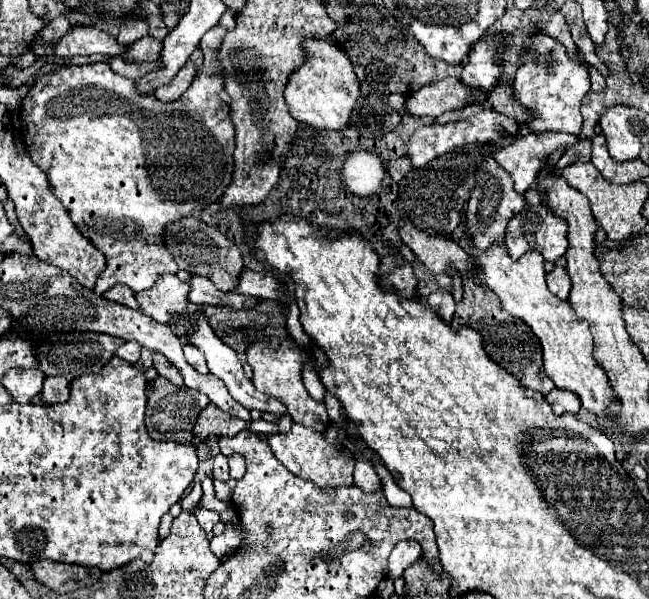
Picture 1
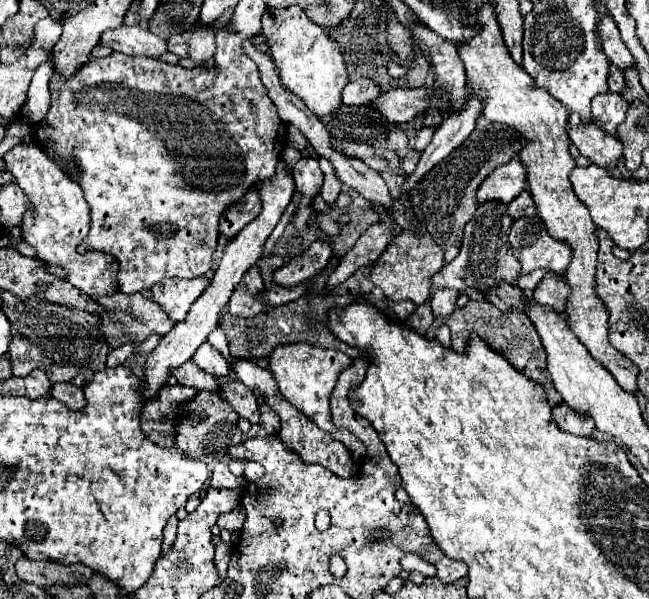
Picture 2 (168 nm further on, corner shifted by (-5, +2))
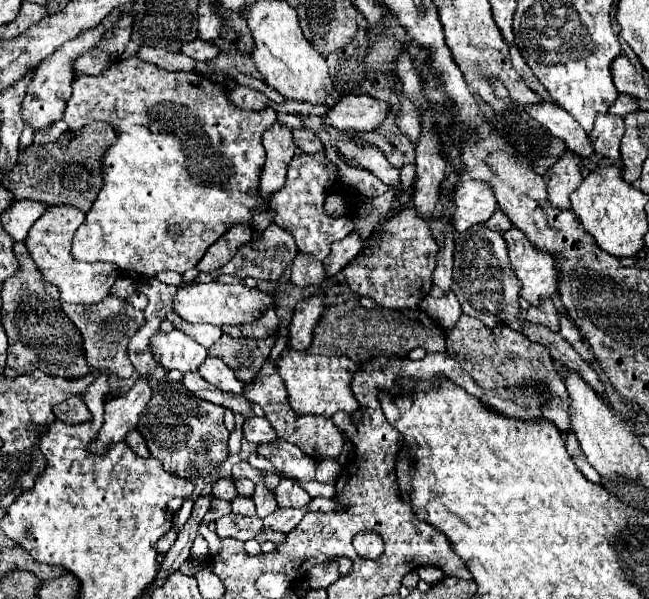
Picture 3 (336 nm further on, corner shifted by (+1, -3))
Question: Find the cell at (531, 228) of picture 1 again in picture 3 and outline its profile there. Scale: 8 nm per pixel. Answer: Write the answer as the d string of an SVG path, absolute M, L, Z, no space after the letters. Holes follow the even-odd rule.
M516 227L502 233L502 237L508 245L512 269L522 283L520 295L530 305L538 305L540 297L554 295L558 289L554 259L542 249L536 249L534 243L530 243L528 237Z

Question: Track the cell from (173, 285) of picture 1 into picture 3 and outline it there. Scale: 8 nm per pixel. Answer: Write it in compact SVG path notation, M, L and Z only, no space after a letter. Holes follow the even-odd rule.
M178 283L178 293L174 295L174 313L178 313L188 323L212 323L212 325L238 325L238 323L250 323L258 319L264 309L274 303L270 295L266 295L260 289L248 289L242 283L224 285L224 283L192 283L182 289Z

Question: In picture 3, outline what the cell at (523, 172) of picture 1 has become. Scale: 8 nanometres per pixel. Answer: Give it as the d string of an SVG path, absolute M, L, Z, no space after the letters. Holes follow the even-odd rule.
M468 175L462 177L462 185L454 191L454 227L462 233L476 223L486 223L498 209L496 195L486 181L474 181Z

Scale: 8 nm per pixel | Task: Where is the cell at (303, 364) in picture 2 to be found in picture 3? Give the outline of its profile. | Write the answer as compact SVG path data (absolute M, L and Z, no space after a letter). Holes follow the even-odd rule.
M284 351L276 359L276 367L280 377L284 379L288 391L288 403L298 415L320 415L330 419L336 411L354 413L358 409L358 401L350 389L350 377L358 363L346 357L322 357L308 355L302 351Z

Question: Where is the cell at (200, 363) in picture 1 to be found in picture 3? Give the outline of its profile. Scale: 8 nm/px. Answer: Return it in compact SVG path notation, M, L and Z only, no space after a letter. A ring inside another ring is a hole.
M206 357L204 363L198 367L198 373L212 385L216 385L218 389L224 389L224 391L232 391L232 393L242 393L244 389L244 383L240 383L236 377L234 377L234 371L228 369L224 365L222 359L218 357Z

